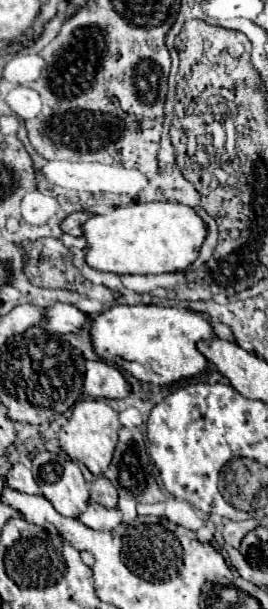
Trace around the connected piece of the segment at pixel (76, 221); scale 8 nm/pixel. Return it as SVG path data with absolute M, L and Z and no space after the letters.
M75 212L75 214L67 216L67 218L61 222L61 228L63 228L65 234L81 236L81 234L83 234L83 224L85 224L91 216L93 216L91 212Z

